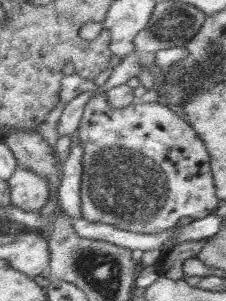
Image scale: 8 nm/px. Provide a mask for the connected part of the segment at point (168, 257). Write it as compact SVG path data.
M208 237L200 240L184 241L176 243L173 248L164 251L159 256L156 270L162 277L172 278L173 281L182 279L183 264L187 258L194 258L202 250L202 246L208 242Z

